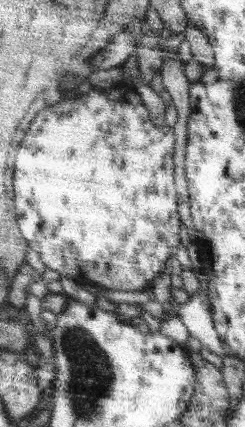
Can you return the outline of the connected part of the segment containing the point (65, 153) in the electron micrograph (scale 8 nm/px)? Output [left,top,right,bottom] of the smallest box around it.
[16,84,180,291]

